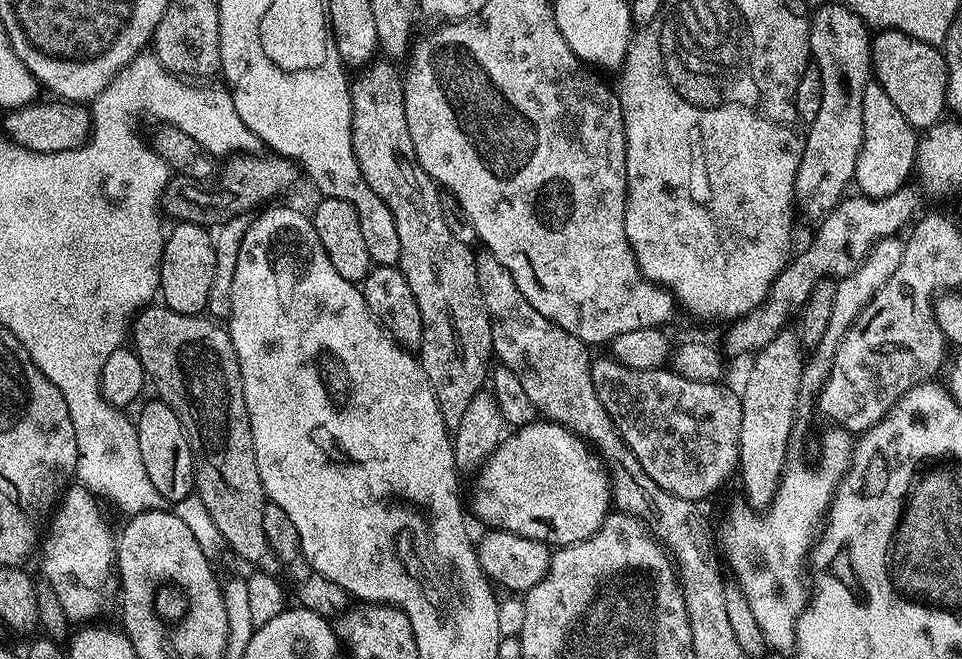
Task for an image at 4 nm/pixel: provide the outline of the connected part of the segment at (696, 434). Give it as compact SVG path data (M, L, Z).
M599 358L592 361L592 381L598 402L610 414L618 434L626 446L642 462L642 470L670 494L693 502L704 502L711 492L716 492L728 480L728 475L737 471L740 463L740 431L742 430L742 406L734 391L723 388L723 383L707 384L690 382L667 367L650 370L634 370L622 366L617 360Z

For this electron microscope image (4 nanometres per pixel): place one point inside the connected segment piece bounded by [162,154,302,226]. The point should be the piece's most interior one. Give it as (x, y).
(249, 179)

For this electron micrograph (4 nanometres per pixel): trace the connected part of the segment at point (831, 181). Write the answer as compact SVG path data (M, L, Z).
M842 2L824 4L808 20L808 45L812 51L811 63L822 78L822 106L818 118L807 125L804 136L804 153L796 175L796 204L808 216L823 218L840 203L845 195L844 187L853 183L856 174L856 158L864 141L862 130L862 90L873 79L872 36L869 25L854 14Z

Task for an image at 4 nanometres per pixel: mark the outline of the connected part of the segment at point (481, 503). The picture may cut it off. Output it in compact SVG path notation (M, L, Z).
M544 418L534 424L509 431L504 441L490 454L475 473L470 512L489 529L513 532L522 538L549 546L577 544L590 538L610 511L612 489L607 471L595 451L568 428Z

